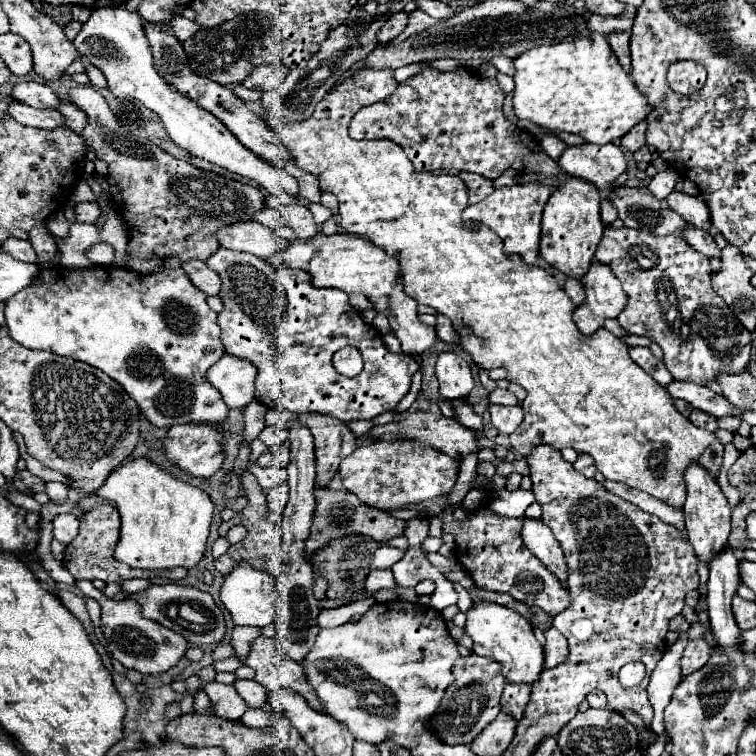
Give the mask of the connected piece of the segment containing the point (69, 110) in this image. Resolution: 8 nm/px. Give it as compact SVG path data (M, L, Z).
M62 102L60 106L58 106L58 110L68 118L68 126L74 130L74 132L82 132L84 130L84 126L86 126L86 116L84 116L84 112L76 106L76 104L72 104L72 102Z

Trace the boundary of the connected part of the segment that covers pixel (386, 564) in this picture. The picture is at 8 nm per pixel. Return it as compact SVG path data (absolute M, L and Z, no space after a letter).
M380 544L378 552L374 552L374 562L370 564L370 572L378 570L378 568L392 568L402 556L404 556L404 552L400 552L398 548L388 546L388 544Z

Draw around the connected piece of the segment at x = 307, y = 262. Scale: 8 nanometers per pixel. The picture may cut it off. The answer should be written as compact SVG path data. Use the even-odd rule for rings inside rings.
M318 232L312 240L294 240L284 250L276 252L270 262L278 268L302 268L310 272L312 282L318 288L338 288L346 294L364 294L378 312L386 314L396 338L402 342L402 352L422 356L436 342L434 326L420 324L416 314L416 302L402 290L402 276L398 268L398 256L390 256L366 238L350 234L324 236Z

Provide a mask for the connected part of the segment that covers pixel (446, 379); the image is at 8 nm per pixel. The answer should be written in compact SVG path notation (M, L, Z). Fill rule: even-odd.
M446 350L438 354L436 376L440 382L440 394L446 400L464 398L474 388L474 378L470 366L454 352Z

